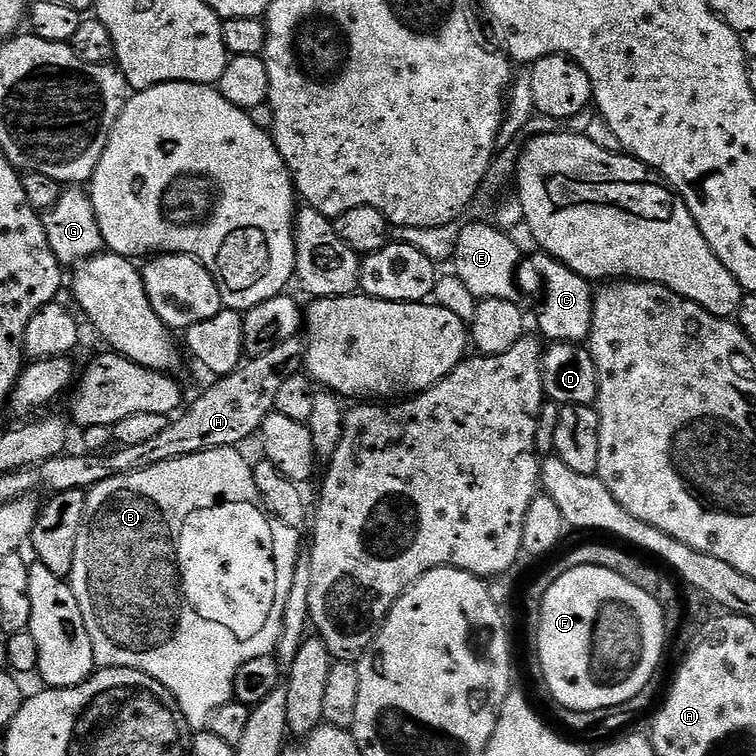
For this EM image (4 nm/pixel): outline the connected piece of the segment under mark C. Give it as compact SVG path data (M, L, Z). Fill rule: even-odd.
M539 250L533 256L525 255L516 267L516 286L536 307L536 324L539 335L548 342L580 344L587 341L592 329L592 301L594 288L574 270Z

